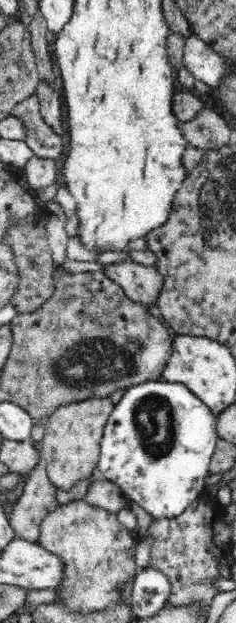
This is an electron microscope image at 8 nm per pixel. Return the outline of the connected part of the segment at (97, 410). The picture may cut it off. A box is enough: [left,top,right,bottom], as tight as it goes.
[40,398,113,490]

